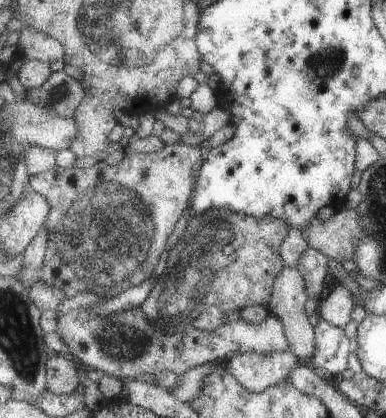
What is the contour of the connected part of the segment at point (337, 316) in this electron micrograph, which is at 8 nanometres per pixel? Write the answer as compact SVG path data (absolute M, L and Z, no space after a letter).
M339 285L320 302L316 318L327 320L332 325L345 329L353 321L353 312L358 305L353 294L349 287Z

